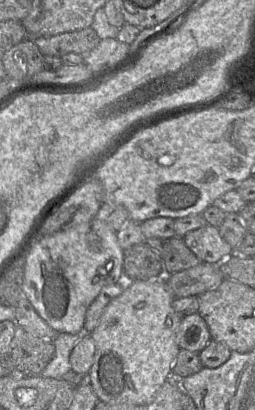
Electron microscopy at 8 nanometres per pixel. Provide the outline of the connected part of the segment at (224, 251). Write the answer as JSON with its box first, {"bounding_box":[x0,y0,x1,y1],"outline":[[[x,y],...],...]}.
{"bounding_box":[183,224,234,264],"outline":[[[209,224],[189,231],[183,240],[203,263],[220,264],[234,252],[230,244],[221,237],[218,228]]]}

